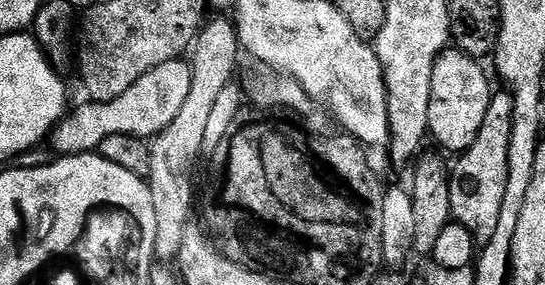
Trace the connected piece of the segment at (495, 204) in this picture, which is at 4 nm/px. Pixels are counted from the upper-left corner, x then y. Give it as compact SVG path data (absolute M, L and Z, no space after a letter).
M498 90L487 105L487 117L483 117L483 125L479 128L479 137L475 137L475 145L460 152L456 156L457 164L452 164L451 167L449 192L452 222L463 225L463 229L471 233L471 237L481 249L494 236L502 212L502 200L507 186L507 157L511 150L512 116L513 96L508 90Z

